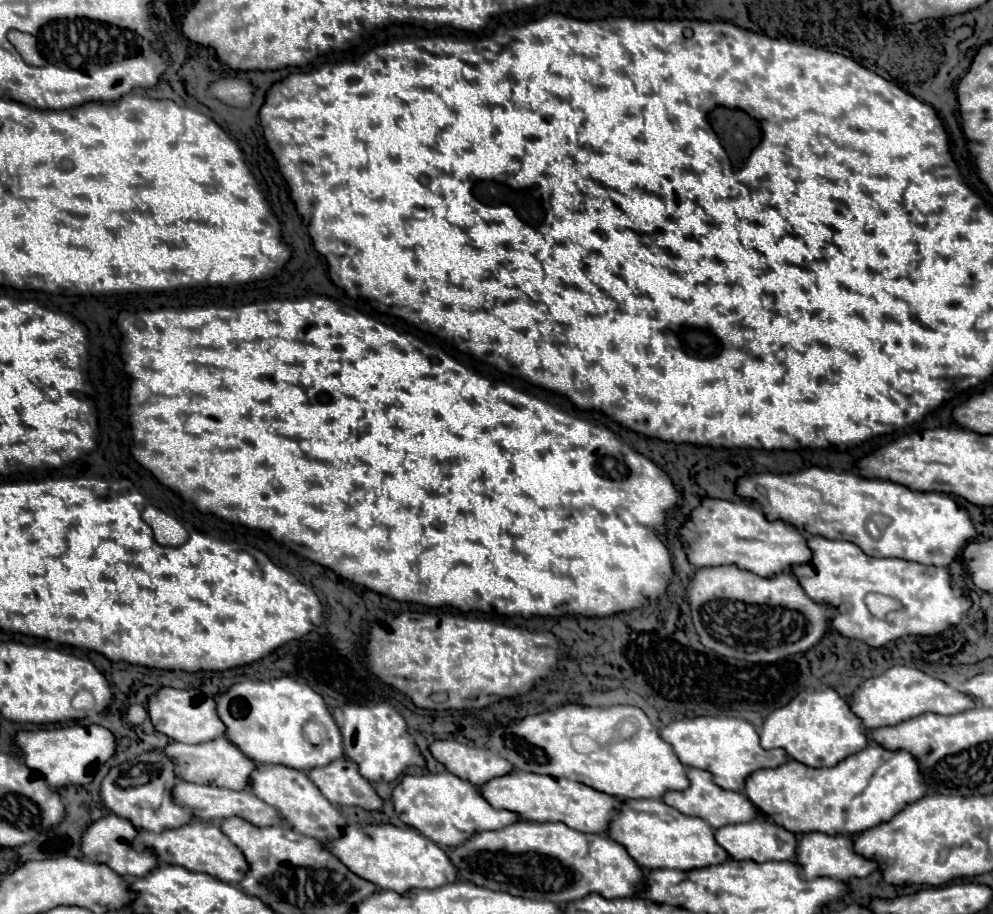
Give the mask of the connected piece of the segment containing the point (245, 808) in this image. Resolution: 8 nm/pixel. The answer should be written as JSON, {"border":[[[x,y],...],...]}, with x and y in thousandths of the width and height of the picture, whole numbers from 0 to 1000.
{"border":[[[179,856],[175,860],[175,877],[185,882],[185,884],[191,884],[195,888],[195,893],[199,897],[205,897],[205,899],[222,899],[226,895],[234,895],[234,893],[240,893],[240,895],[246,895],[246,897],[252,897],[252,902],[260,904],[260,906],[266,906],[266,904],[276,904],[276,902],[282,902],[282,895],[280,895],[280,888],[278,884],[270,882],[268,877],[260,875],[254,867],[250,864],[230,864],[230,862],[218,862],[218,860],[199,860],[199,858],[191,858],[191,856]]]}

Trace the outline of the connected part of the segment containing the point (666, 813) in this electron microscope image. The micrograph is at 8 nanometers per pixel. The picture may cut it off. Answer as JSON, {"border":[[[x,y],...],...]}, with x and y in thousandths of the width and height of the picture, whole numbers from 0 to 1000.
{"border":[[[622,875],[622,884],[614,895],[612,915],[626,923],[634,939],[638,939],[651,952],[675,950],[675,952],[697,952],[717,945],[727,945],[733,934],[721,923],[717,906],[707,895],[695,895],[685,891],[681,884],[669,880],[669,875]]]}

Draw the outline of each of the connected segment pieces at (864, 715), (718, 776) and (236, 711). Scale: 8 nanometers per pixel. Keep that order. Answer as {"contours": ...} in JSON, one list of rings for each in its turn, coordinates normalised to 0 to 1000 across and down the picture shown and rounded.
{"contours":[[[[898,729],[890,737],[872,744],[866,753],[862,753],[856,766],[856,775],[860,775],[860,781],[868,788],[868,794],[874,799],[886,794],[900,794],[931,779],[957,783],[981,772],[983,768],[979,761],[969,759],[963,753],[914,729]]],[[[707,783],[697,788],[681,788],[665,799],[665,807],[673,812],[689,838],[705,840],[717,847],[719,856],[729,864],[745,867],[749,862],[749,853],[755,845],[765,840],[783,840],[788,838],[794,827],[790,821],[767,821],[765,807],[759,794],[751,788],[741,786],[721,786],[721,783]]],[[[290,740],[268,746],[246,744],[234,748],[226,759],[218,761],[218,779],[228,794],[230,810],[244,818],[244,823],[248,823],[248,827],[252,827],[252,832],[258,836],[284,836],[288,840],[310,845],[312,840],[328,838],[344,827],[344,805],[324,761],[318,759],[310,748],[302,748]]]]}

